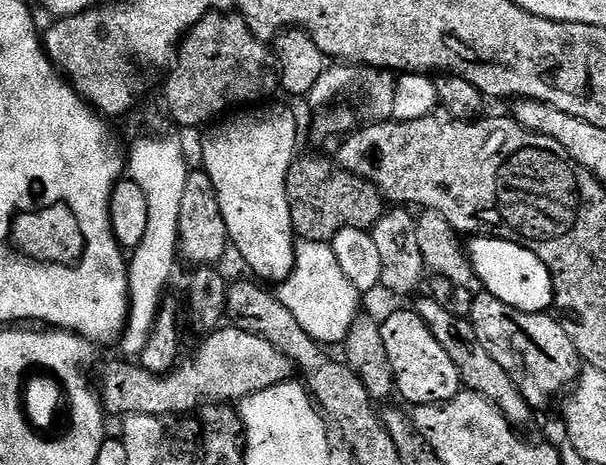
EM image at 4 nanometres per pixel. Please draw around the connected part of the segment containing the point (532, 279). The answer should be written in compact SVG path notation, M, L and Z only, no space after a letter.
M476 237L471 240L471 243L472 268L476 270L479 286L485 292L492 294L508 307L526 314L541 314L553 306L550 273L546 265L542 265L539 257L530 253L530 249L505 239L491 237Z

